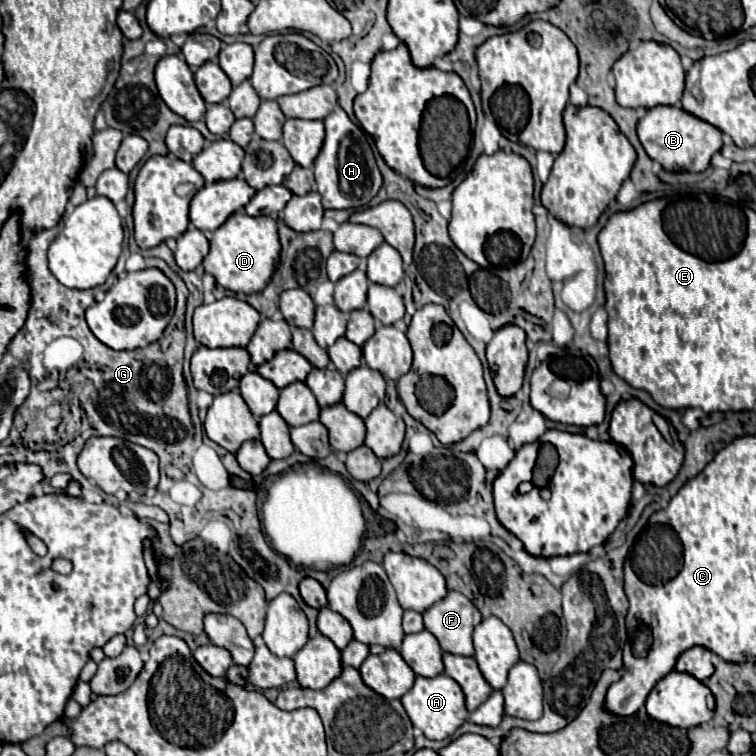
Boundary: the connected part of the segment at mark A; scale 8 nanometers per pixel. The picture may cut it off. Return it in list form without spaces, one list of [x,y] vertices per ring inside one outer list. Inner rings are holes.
[[[440,674],[434,678],[418,676],[414,680],[414,686],[400,698],[400,702],[404,704],[404,710],[408,712],[412,724],[420,728],[424,736],[430,740],[444,740],[468,720],[468,710],[464,706],[464,692],[458,686],[458,682],[446,674]]]

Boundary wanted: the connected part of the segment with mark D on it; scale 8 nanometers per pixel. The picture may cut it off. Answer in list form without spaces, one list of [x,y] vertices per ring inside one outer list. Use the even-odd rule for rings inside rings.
[[[234,212],[218,230],[212,232],[210,252],[202,266],[226,290],[232,290],[234,294],[254,294],[262,292],[270,282],[278,256],[280,242],[276,222],[270,216],[252,218],[246,212]]]

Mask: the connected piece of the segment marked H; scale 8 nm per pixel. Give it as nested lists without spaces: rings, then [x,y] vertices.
[[[340,106],[334,108],[334,112],[324,120],[324,124],[326,124],[324,146],[314,162],[314,176],[318,192],[322,194],[322,206],[324,208],[366,206],[378,194],[382,186],[382,176],[364,130],[358,128]]]

